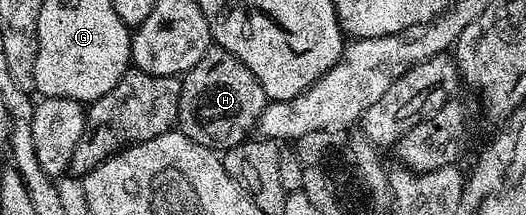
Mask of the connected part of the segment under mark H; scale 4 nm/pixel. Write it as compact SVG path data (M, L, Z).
M214 46L181 79L181 96L176 126L191 141L207 145L218 153L224 153L230 147L246 142L250 138L249 130L258 126L267 100L263 85L231 53Z

